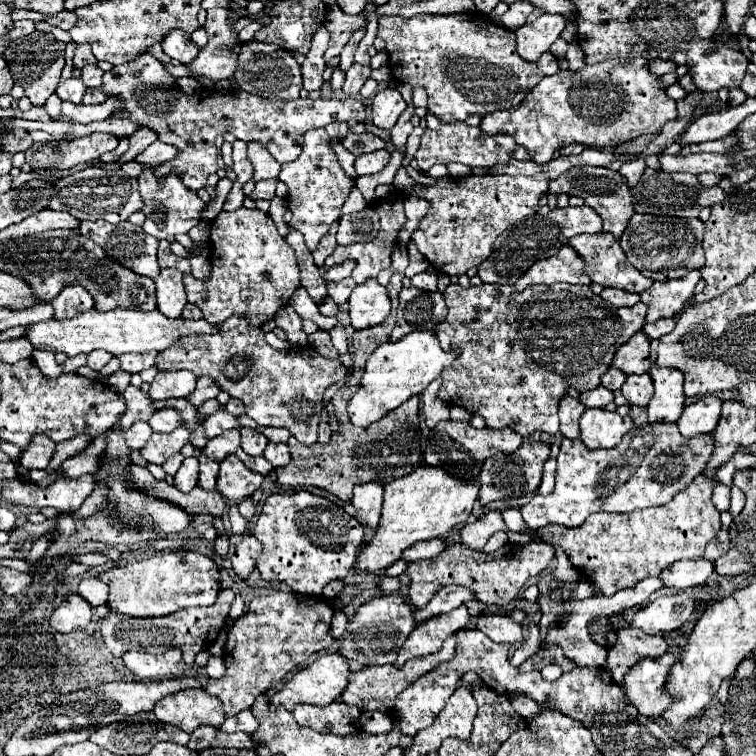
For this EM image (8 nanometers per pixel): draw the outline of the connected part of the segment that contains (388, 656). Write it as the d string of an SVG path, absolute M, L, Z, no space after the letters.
M381 595L371 599L369 603L363 603L355 615L351 617L343 643L339 647L339 653L351 661L357 661L359 665L385 665L395 663L395 657L413 631L413 609L405 603L399 595Z

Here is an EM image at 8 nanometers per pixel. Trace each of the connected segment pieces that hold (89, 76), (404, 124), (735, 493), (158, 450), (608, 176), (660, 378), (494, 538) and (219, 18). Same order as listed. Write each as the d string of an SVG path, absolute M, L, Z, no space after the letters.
M85 65L81 69L81 81L87 87L101 87L101 77L103 77L103 69L99 69L97 65Z
M409 105L407 109L405 109L405 113L399 117L399 121L395 123L395 127L391 129L391 143L395 145L395 147L403 147L405 143L407 143L407 137L411 135L411 131L413 131L413 125L411 125L411 115L413 115L413 105Z
M731 487L731 509L729 509L731 517L737 517L737 515L741 513L743 505L745 505L745 495L743 495L743 491L741 491L739 487Z
M181 427L171 433L153 433L147 445L141 449L141 455L147 463L163 465L171 455L179 453L183 445L189 443L189 429Z
M577 167L577 169L569 169L569 173L563 173L561 177L557 177L555 181L551 181L551 189L549 193L559 195L559 193L567 193L569 197L581 197L585 201L585 205L589 205L591 209L597 211L597 215L603 219L603 231L611 233L615 239L621 237L621 233L625 231L631 215L635 213L633 209L633 197L631 197L631 189L625 183L625 177L617 171L609 171L605 167Z
M653 365L649 375L655 385L655 395L647 405L647 415L651 423L665 421L675 423L685 407L683 395L683 373L673 367L659 367Z
M499 531L491 536L485 547L483 547L483 553L493 553L507 542L507 533Z
M209 9L205 29L209 35L209 43L201 49L199 57L189 67L201 77L209 77L213 81L233 77L233 73L237 71L241 41L229 11Z

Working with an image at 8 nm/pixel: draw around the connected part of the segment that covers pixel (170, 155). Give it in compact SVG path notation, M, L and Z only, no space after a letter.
M155 141L153 145L149 145L143 153L139 153L135 157L137 163L145 163L145 165L161 165L165 161L171 161L177 157L177 149L173 145L167 145L167 143L161 143L161 141Z

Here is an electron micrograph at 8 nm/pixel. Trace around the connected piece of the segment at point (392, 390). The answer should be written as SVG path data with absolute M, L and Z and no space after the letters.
M415 331L401 341L381 345L365 365L365 373L361 379L361 387L347 403L347 413L353 425L369 427L371 423L385 417L389 411L397 409L405 403L411 395L419 395L435 377L441 375L445 367L451 367L453 359L457 357L455 351L443 351L433 331Z

